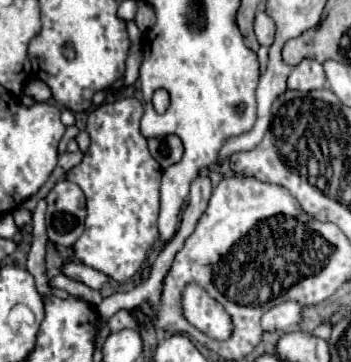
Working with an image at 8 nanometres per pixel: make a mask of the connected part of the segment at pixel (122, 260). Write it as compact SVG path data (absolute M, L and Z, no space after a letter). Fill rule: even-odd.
M135 96L117 98L97 106L87 118L91 146L81 164L65 176L87 188L85 232L73 244L75 258L117 282L129 280L145 262L147 248L159 238L159 184L161 166L151 156L147 140L139 132L143 106Z

